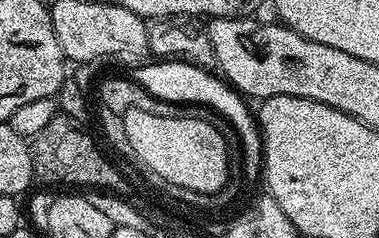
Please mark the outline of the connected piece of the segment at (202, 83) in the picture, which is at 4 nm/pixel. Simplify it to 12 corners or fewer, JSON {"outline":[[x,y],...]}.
{"outline":[[158,59],[133,80],[166,102],[194,102],[234,124],[244,177],[259,180],[263,138],[247,100],[203,66]]}

